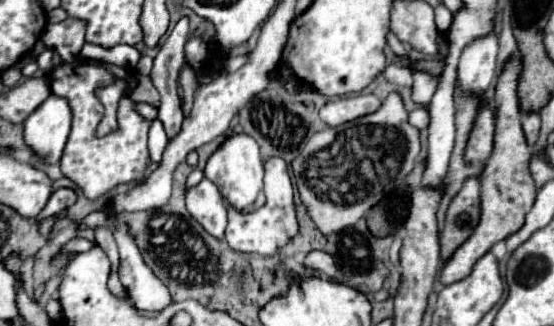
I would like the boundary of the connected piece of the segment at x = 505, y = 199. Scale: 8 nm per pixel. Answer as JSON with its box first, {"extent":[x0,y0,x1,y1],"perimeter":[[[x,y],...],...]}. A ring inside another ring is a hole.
{"extent":[440,55,536,285],"perimeter":[[[512,55],[496,83],[496,133],[494,133],[494,149],[488,161],[484,163],[484,169],[480,173],[480,223],[474,227],[472,235],[452,253],[448,261],[444,261],[440,269],[440,283],[450,285],[454,281],[464,279],[470,275],[474,263],[498,241],[506,239],[508,235],[516,233],[524,225],[526,213],[532,209],[532,203],[536,199],[536,187],[534,179],[528,171],[528,163],[532,157],[532,147],[524,139],[522,131],[522,111],[520,111],[520,97],[516,91],[516,83],[520,79],[520,55]]]}

